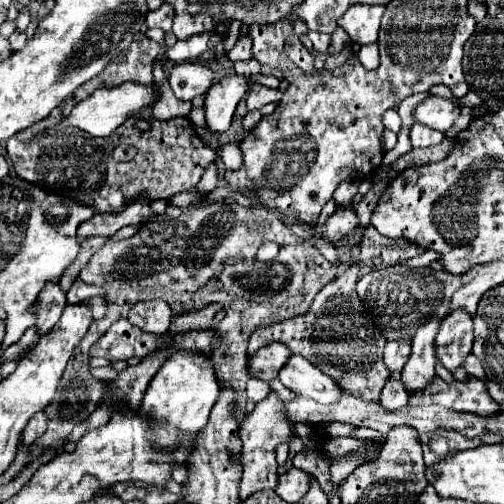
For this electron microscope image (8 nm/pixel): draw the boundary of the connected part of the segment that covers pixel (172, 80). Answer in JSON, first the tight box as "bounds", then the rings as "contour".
{"bounds":[168,61,214,101],"contour":[[[202,61],[176,63],[168,73],[168,83],[174,95],[182,101],[192,101],[196,95],[208,93],[214,81],[214,71]]]}

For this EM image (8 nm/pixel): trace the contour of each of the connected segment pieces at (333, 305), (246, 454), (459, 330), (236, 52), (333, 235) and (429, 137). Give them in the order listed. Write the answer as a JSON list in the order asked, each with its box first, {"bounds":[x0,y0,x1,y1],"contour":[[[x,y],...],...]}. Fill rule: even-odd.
[{"bounds":[248,263,390,403],"contour":[[[354,263],[318,291],[308,313],[254,329],[250,335],[248,351],[254,353],[258,347],[264,347],[272,341],[280,341],[290,351],[300,353],[322,373],[338,381],[338,387],[346,393],[376,403],[386,379],[390,377],[390,369],[384,365],[382,357],[386,337],[380,331],[380,327],[374,321],[370,321],[362,301],[356,295],[358,277],[360,267]]]},{"bounds":[240,393,292,501],"contour":[[[270,393],[264,401],[260,401],[250,415],[240,423],[240,465],[242,465],[242,481],[240,481],[240,501],[248,499],[252,493],[262,489],[278,487],[278,463],[276,463],[276,445],[288,443],[292,437],[292,423],[286,419],[286,411],[282,409],[282,401]]]},{"bounds":[436,309,472,371],"contour":[[[454,309],[442,319],[438,341],[436,341],[436,353],[438,361],[454,371],[462,365],[466,355],[472,351],[472,317],[466,309]]]},{"bounds":[228,33,252,61],"contour":[[[246,33],[242,37],[238,37],[236,45],[232,47],[232,51],[228,53],[228,59],[230,61],[244,61],[244,59],[250,59],[252,57],[252,37]]]},{"bounds":[314,209,358,243],"contour":[[[336,209],[324,225],[316,225],[314,231],[328,243],[338,243],[342,241],[346,235],[350,235],[358,225],[358,217],[356,211],[352,209]]]},{"bounds":[410,123,444,147],"contour":[[[414,123],[410,127],[412,147],[432,147],[432,145],[442,143],[442,139],[444,139],[444,135],[440,131],[434,131],[422,123]]]}]

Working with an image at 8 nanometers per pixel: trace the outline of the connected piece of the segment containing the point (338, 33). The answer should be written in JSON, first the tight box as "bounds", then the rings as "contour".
{"bounds":[328,27,350,56],"contour":[[[338,27],[338,29],[331,34],[331,44],[328,49],[329,56],[338,55],[340,49],[343,49],[348,41],[350,41],[350,39],[347,33],[341,27]]]}

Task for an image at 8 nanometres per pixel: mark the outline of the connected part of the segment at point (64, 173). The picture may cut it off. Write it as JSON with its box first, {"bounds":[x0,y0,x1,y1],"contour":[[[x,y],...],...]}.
{"bounds":[8,109,218,213],"contour":[[[150,109],[142,115],[152,123],[150,131],[138,131],[136,119],[130,117],[110,137],[102,139],[78,135],[76,129],[64,129],[50,137],[44,133],[44,129],[54,123],[50,117],[50,121],[46,119],[34,125],[34,129],[24,129],[10,137],[8,157],[16,175],[24,181],[76,203],[92,205],[96,213],[118,213],[130,199],[140,195],[148,199],[168,199],[176,193],[190,191],[210,163],[216,163],[218,153],[202,145],[202,139],[186,117],[156,121]]]}

